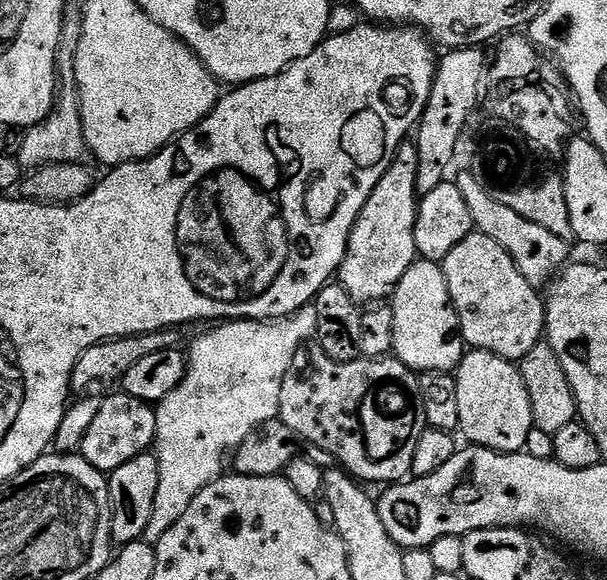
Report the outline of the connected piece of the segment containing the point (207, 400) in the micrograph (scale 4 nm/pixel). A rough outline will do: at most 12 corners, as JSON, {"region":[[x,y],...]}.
{"region":[[229,319],[187,349],[157,410],[151,546],[278,420],[281,380],[317,331]]}

